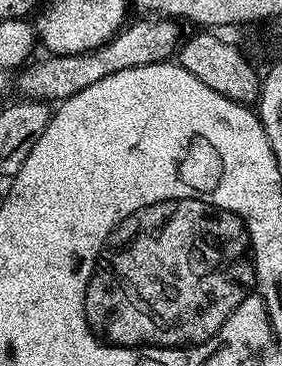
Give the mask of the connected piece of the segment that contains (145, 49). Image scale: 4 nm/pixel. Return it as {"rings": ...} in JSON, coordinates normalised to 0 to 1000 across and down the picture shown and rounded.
{"rings":[[[550,52],[535,60],[539,68],[454,66],[355,134],[230,156],[167,150],[156,153],[156,167],[128,164],[99,175],[60,210],[60,254],[64,243],[71,254],[64,262],[99,276],[220,281],[301,249],[301,238],[344,227],[344,216],[415,205],[415,194],[603,169],[642,123],[631,79],[638,71],[603,52]]]}

